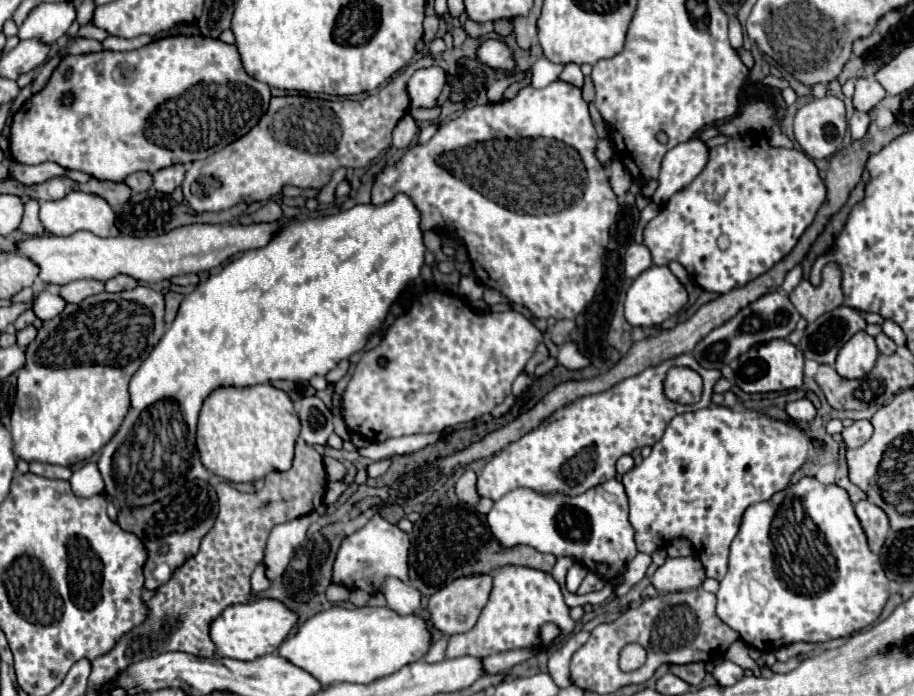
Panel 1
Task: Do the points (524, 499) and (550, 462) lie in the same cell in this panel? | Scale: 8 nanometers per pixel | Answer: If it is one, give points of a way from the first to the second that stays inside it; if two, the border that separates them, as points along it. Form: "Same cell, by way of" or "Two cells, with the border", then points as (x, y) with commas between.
Two cells, with the border (497, 502), (508, 492), (516, 490), (516, 488), (529, 488), (535, 490), (538, 494), (547, 495), (547, 497), (552, 497), (554, 494), (562, 494)

